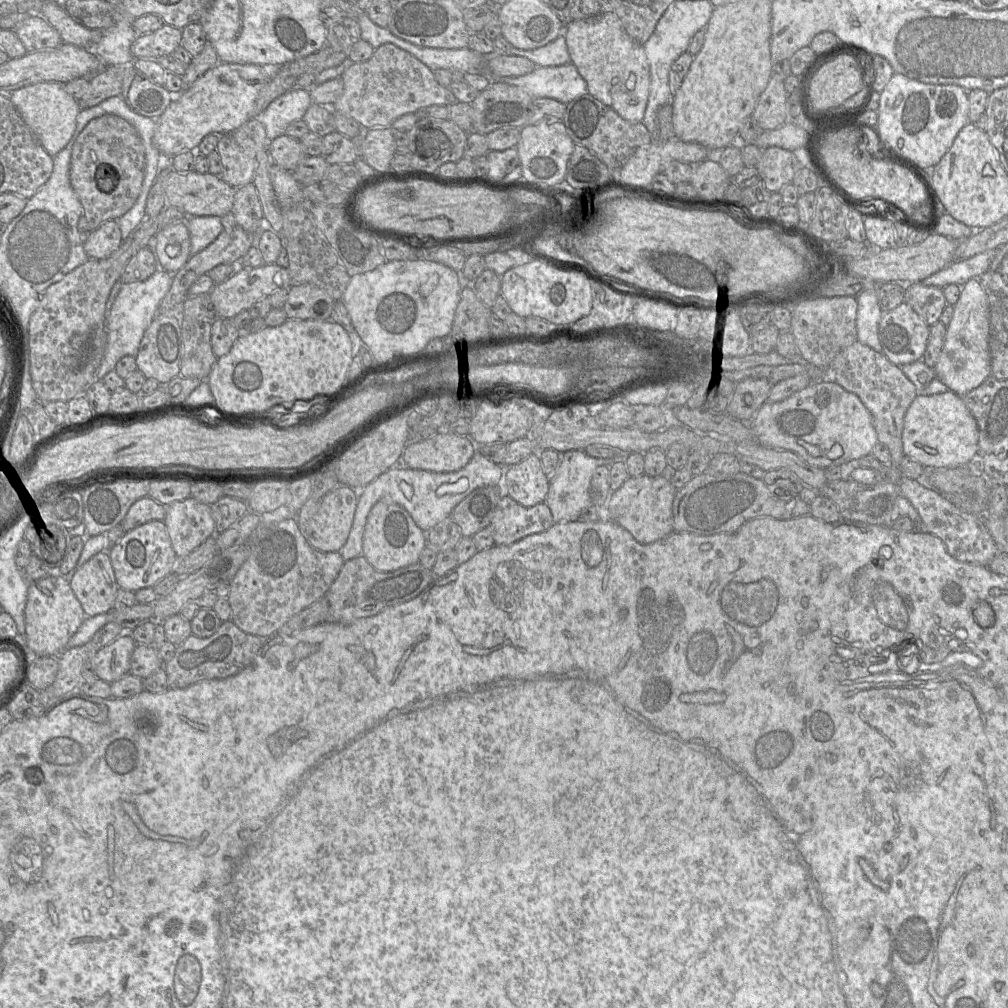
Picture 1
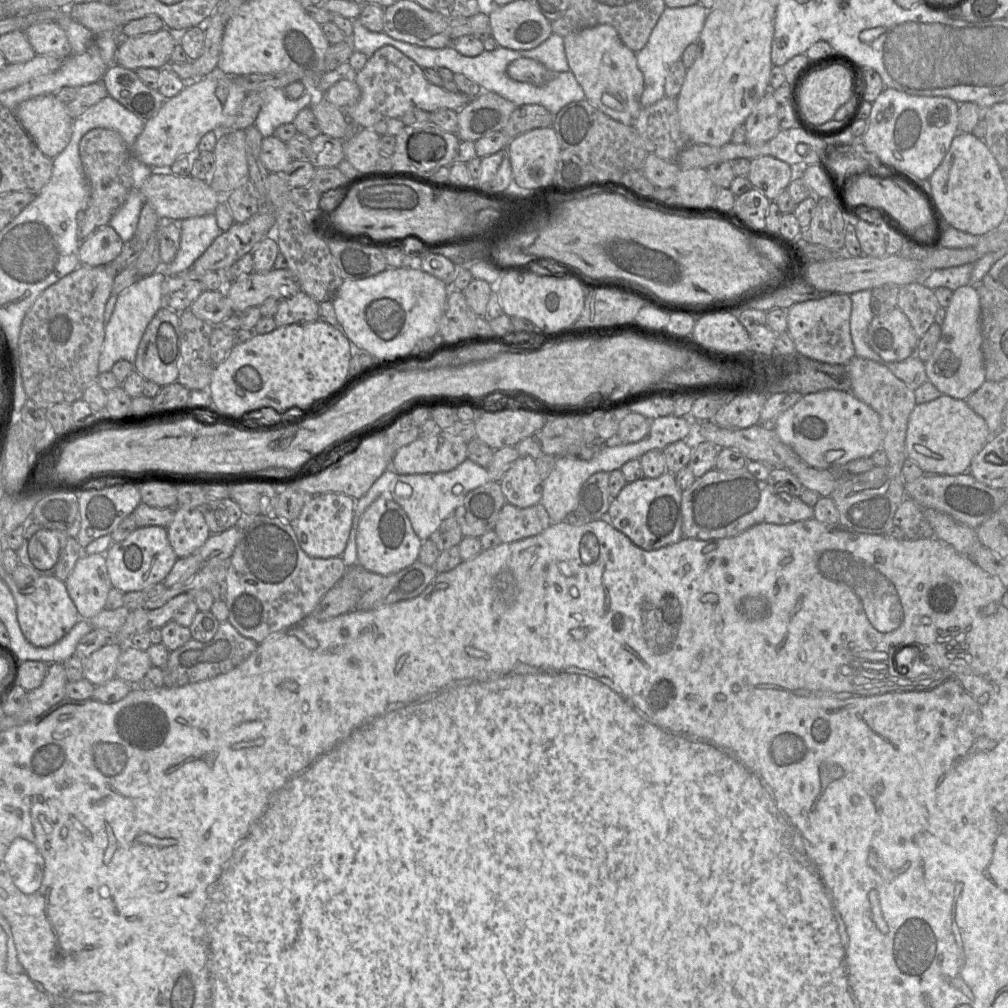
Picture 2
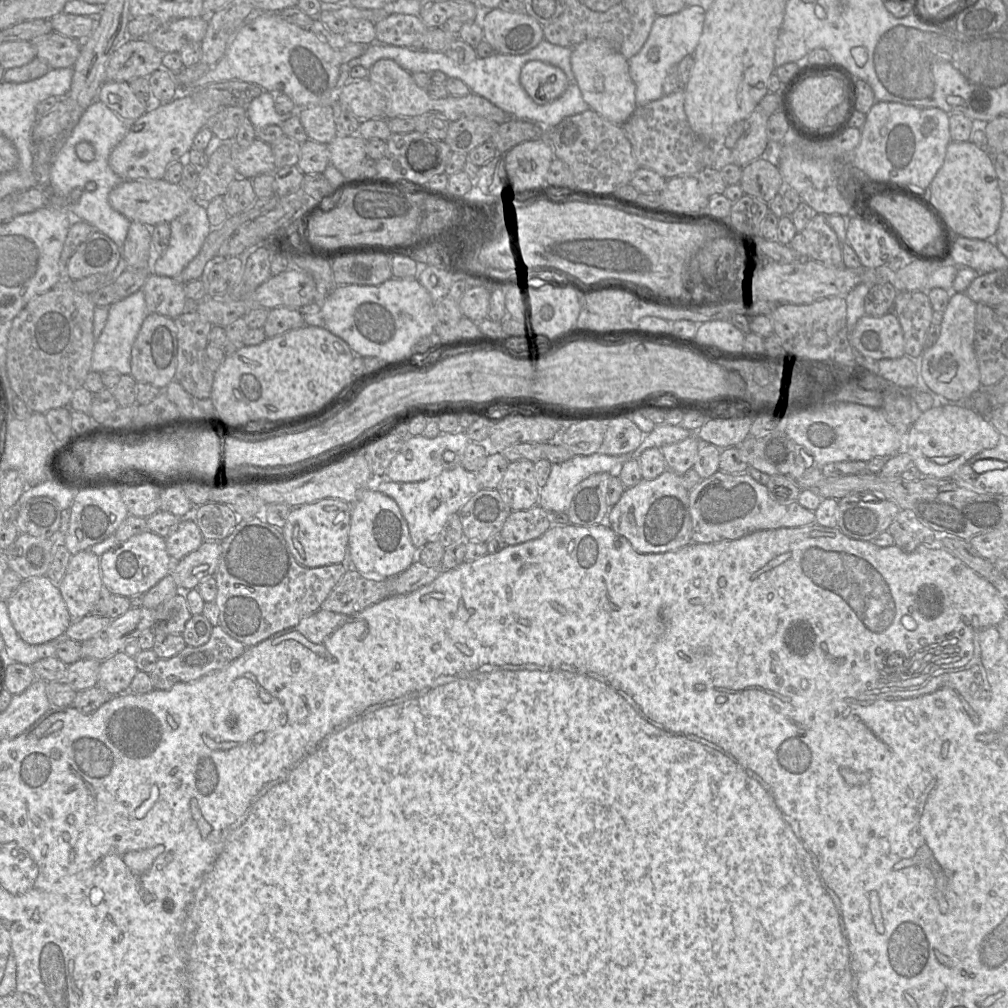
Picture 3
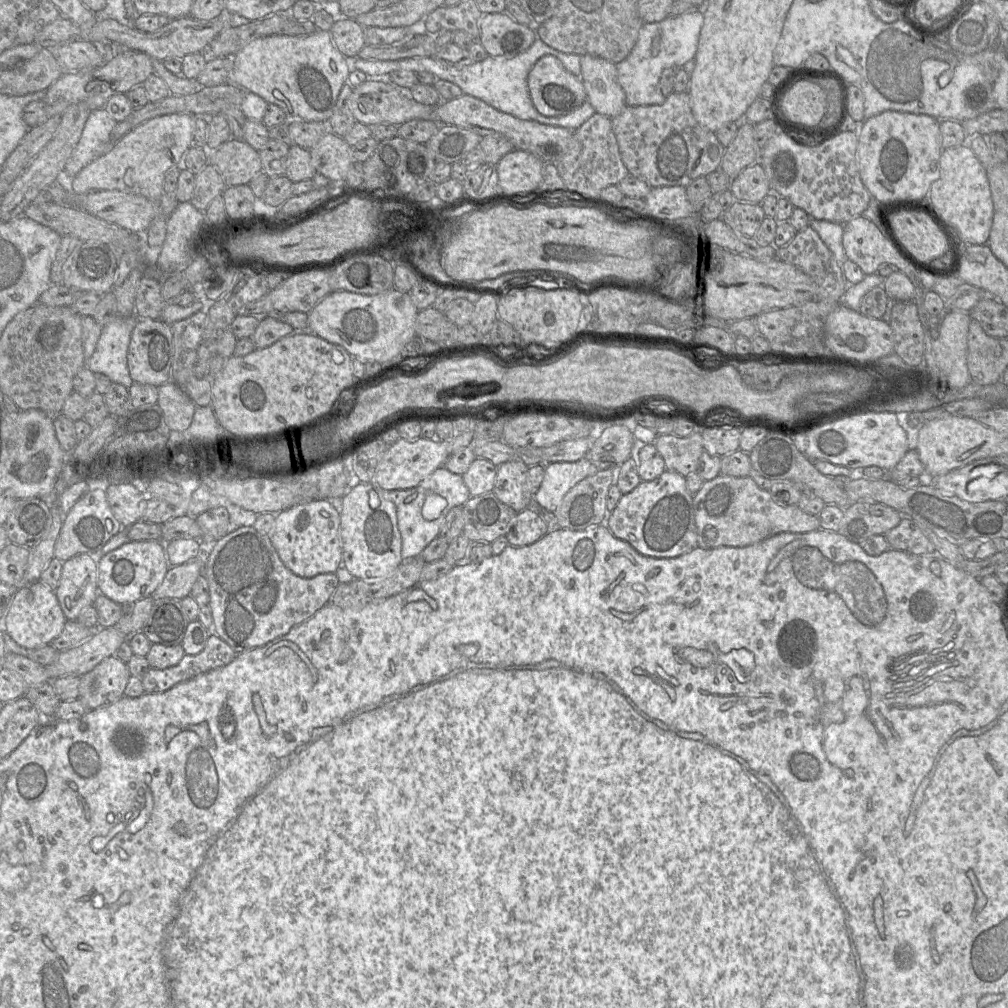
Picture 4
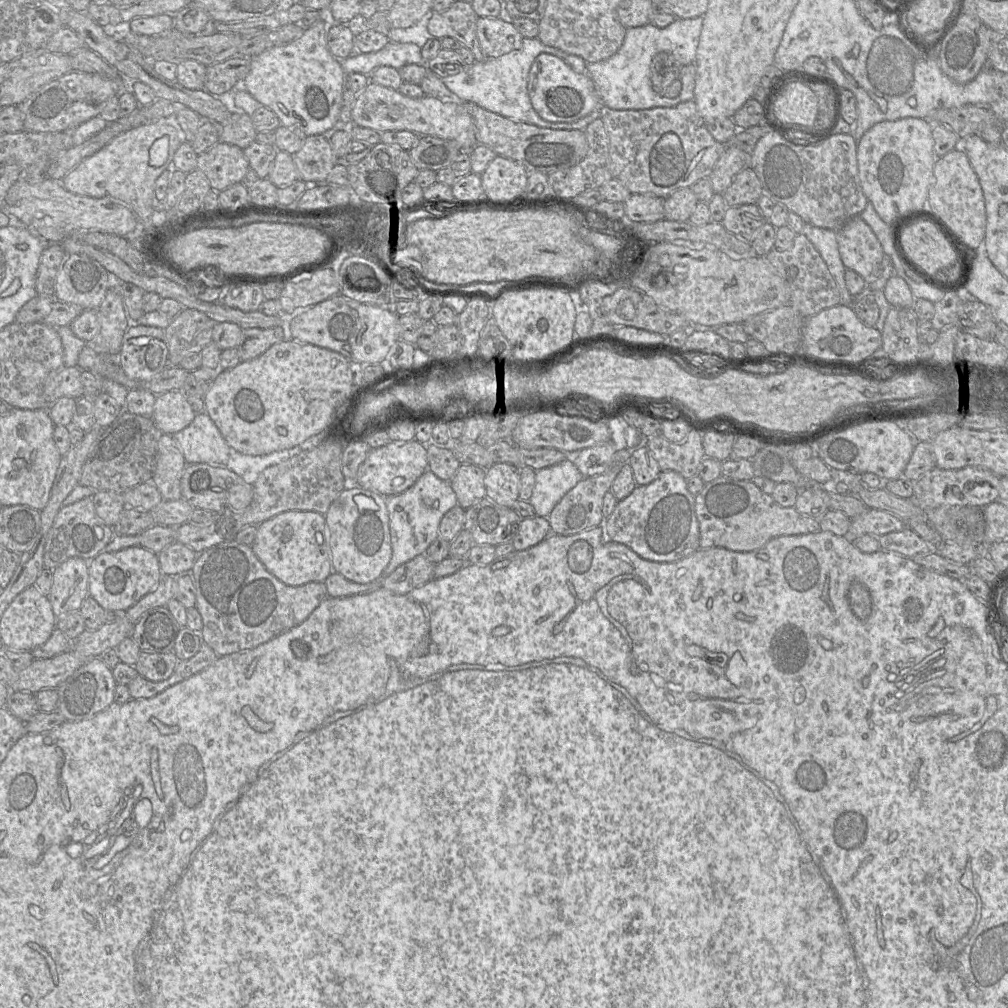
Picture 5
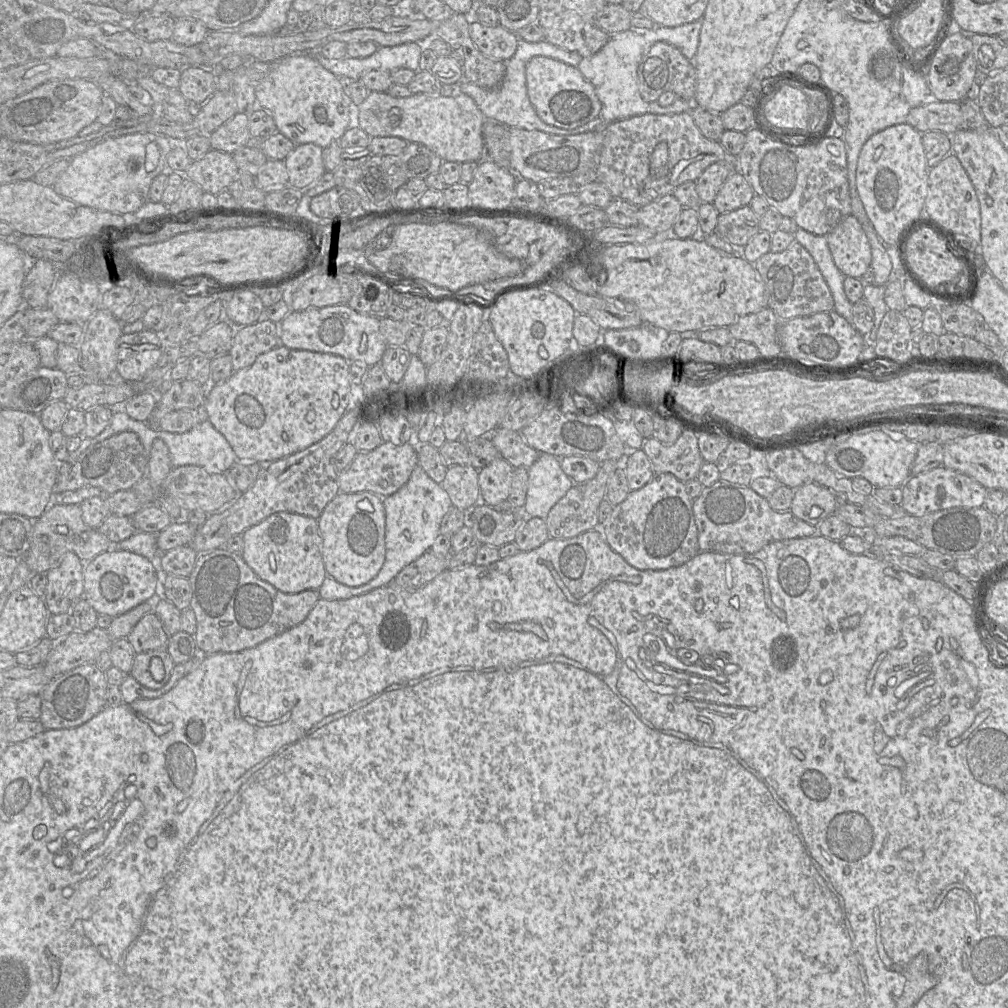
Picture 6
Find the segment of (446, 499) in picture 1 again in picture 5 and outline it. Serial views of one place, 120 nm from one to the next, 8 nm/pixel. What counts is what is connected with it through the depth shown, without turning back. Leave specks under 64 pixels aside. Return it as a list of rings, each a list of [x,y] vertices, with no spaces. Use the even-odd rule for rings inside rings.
[[[427,469],[405,492],[386,498],[389,513],[391,559],[382,573],[382,578],[397,567],[419,555],[424,555],[429,545],[438,538],[440,522],[444,514],[458,505],[458,500],[450,482],[437,477]]]

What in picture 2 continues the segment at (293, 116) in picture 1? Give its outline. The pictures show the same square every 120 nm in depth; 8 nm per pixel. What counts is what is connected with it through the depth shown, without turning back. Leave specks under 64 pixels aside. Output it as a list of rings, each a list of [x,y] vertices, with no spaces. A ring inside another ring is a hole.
[[[268,88],[260,95],[263,104],[253,126],[263,138],[273,136],[280,125],[292,123],[299,111],[310,107],[316,99],[315,91],[306,91],[300,98],[290,100],[284,89],[278,88]]]

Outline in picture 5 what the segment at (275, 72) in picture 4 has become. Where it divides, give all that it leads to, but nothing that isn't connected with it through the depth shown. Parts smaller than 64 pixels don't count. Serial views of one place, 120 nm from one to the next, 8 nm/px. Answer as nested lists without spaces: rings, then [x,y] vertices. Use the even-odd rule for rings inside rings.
[[[323,13],[323,18],[305,30],[300,38],[252,57],[250,71],[242,84],[237,87],[246,89],[258,102],[275,112],[282,126],[298,129],[306,136],[324,135],[327,138],[341,110],[343,79],[347,74],[328,49],[329,21],[327,15]]]

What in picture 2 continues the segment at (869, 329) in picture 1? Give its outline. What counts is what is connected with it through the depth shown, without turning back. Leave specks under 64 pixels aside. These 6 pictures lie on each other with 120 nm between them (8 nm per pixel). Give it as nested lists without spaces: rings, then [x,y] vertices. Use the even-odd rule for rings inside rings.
[[[872,290],[859,291],[850,296],[852,300],[850,332],[856,356],[881,364],[889,363],[885,362],[867,343],[868,326],[874,318],[871,309]]]

